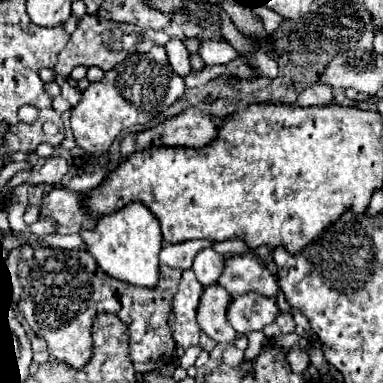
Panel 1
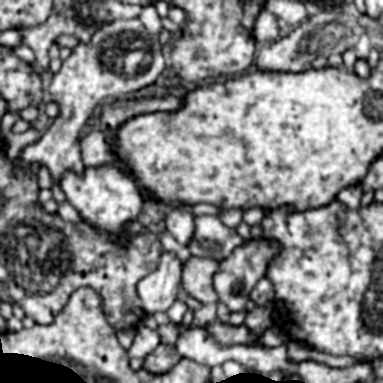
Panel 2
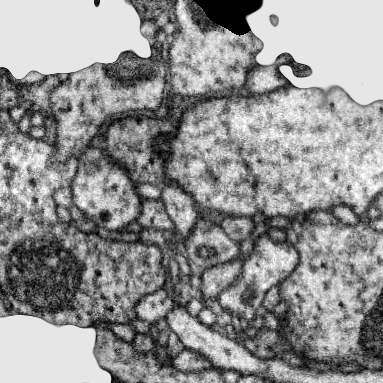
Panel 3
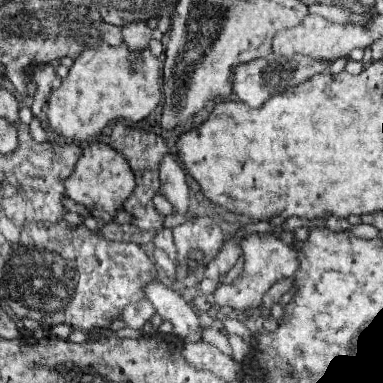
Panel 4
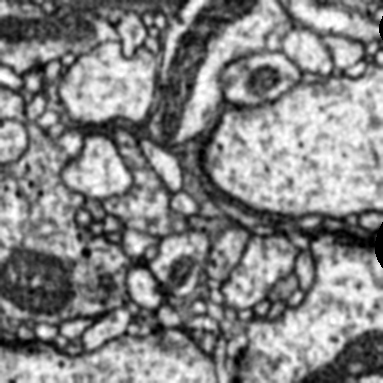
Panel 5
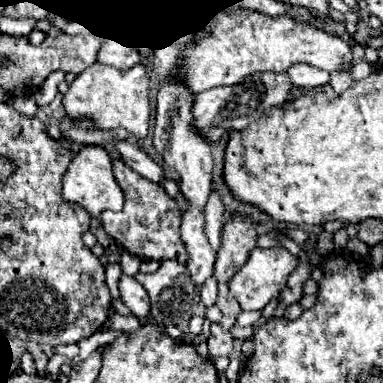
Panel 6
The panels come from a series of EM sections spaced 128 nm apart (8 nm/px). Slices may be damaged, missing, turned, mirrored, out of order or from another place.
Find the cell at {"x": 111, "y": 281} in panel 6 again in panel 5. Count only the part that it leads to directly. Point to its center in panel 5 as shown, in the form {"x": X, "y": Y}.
{"x": 74, "y": 329}

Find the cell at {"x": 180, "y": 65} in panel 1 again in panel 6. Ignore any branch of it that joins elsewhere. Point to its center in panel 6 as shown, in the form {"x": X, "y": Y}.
{"x": 120, "y": 52}

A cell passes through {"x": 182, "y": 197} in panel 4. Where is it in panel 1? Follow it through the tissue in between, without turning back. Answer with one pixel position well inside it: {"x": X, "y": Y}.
{"x": 208, "y": 265}

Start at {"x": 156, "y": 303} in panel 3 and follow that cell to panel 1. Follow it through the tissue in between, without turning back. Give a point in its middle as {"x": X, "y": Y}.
{"x": 184, "y": 321}

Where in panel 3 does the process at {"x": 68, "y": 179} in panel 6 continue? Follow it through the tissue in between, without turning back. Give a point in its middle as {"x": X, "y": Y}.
{"x": 107, "y": 196}

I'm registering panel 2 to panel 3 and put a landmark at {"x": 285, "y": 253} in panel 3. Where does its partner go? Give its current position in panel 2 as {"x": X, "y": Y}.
{"x": 272, "y": 244}

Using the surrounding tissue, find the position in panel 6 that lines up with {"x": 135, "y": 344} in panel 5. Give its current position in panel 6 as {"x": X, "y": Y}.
{"x": 140, "y": 362}

